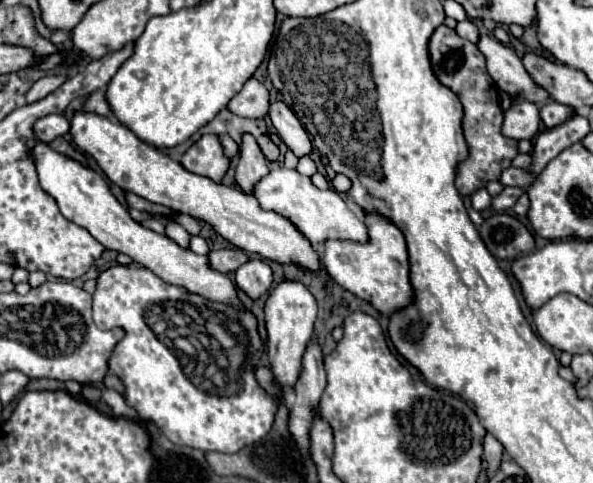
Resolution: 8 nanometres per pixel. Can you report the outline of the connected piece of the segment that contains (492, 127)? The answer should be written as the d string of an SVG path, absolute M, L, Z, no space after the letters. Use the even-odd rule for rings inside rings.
M441 24L429 40L429 56L435 76L441 84L451 88L459 96L465 110L463 132L469 144L469 156L459 164L455 186L461 192L461 196L471 196L475 190L487 186L493 180L499 180L501 172L511 166L513 158L519 154L517 140L505 138L501 134L503 110L499 106L499 90L493 78L487 74L485 58L475 44L459 38L455 30Z

